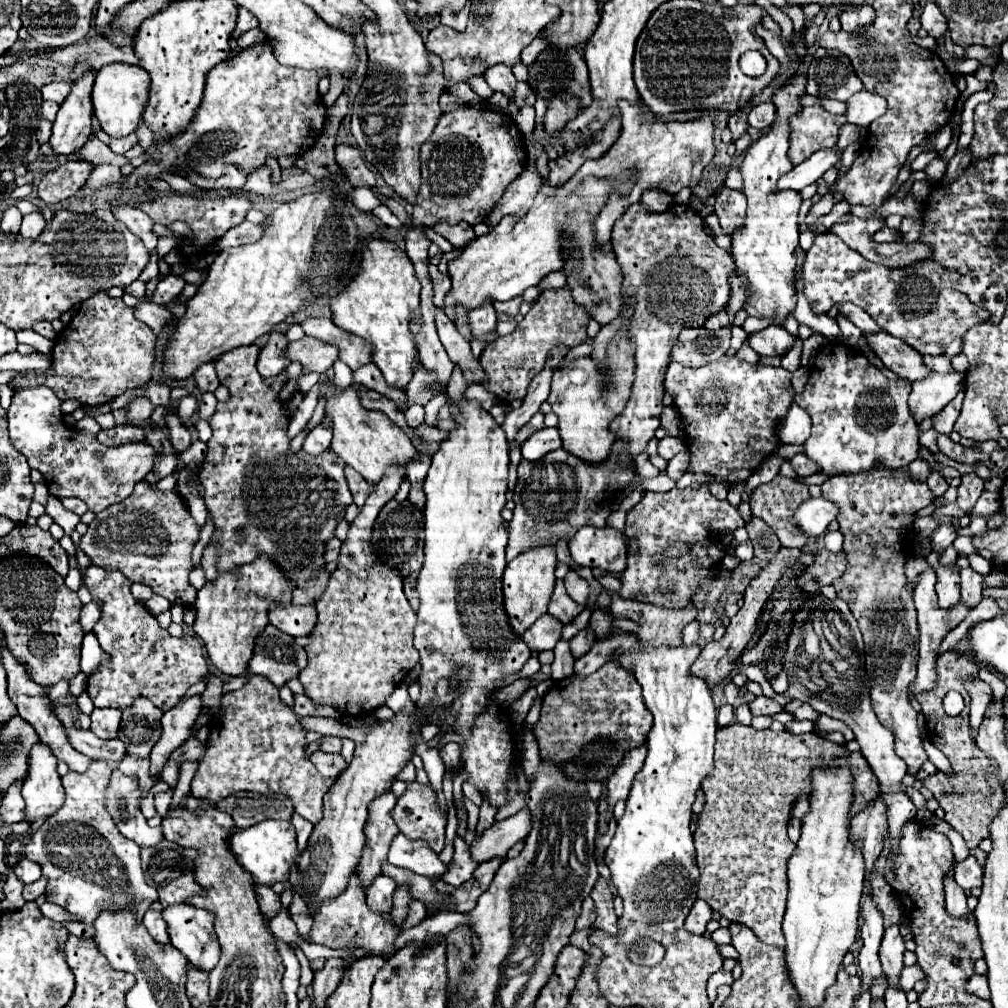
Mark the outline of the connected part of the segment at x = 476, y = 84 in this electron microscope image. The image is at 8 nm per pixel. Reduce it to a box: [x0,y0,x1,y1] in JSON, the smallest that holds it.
[468,77,494,99]

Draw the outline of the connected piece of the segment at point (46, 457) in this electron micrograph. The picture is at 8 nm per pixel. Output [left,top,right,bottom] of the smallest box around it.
[8,387,156,513]

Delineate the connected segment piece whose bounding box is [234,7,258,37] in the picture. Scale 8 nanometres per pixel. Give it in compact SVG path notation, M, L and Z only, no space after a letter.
M244 7L238 9L238 23L236 23L236 31L234 31L234 37L240 37L242 33L250 31L258 27L258 19L254 19L254 15L250 15L250 11L246 11Z

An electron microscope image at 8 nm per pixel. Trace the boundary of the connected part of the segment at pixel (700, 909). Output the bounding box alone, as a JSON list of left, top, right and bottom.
[686,901,712,935]

